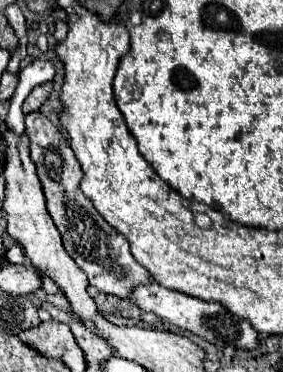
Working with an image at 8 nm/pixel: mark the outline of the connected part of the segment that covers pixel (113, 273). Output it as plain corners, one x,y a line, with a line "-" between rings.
40,111
28,113
24,117
24,123
26,123
26,135
30,139
30,157
38,169
38,179
44,187
48,213
52,215
64,239
64,249
68,251
70,257
74,257
74,261
88,275
92,287
96,287
98,291
128,299
130,287
136,287
138,283
148,283
152,281
152,277
132,257
126,237
120,235
114,227
110,227
98,215
98,211
94,211
94,205
90,203
90,199
82,195
78,187
82,179
82,171
68,145
68,139
60,133
60,129
56,129

